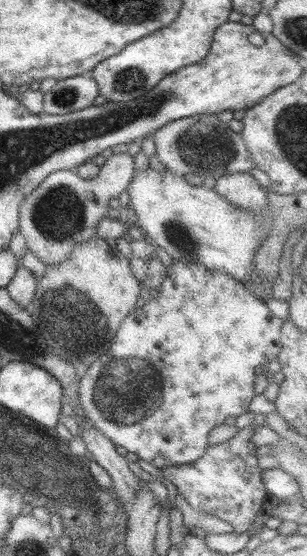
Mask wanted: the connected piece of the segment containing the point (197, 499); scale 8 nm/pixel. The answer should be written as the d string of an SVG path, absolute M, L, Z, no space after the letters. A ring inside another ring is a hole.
M253 424L246 425L241 430L237 429L235 436L230 436L229 440L208 446L195 462L166 466L160 471L162 477L175 486L189 506L227 522L235 533L250 528L266 496L262 483L263 470L254 455L254 450L258 448L251 443L254 427Z

